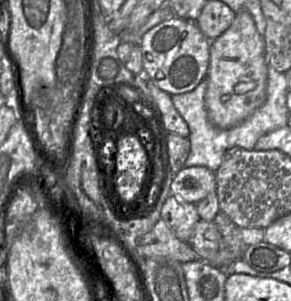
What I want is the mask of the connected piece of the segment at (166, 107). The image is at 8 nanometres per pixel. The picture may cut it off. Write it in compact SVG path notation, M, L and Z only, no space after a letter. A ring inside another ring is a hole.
M146 73L143 75L143 79L146 81L150 95L160 112L160 121L163 121L165 130L181 137L189 137L189 127L176 110L171 95L156 86Z

